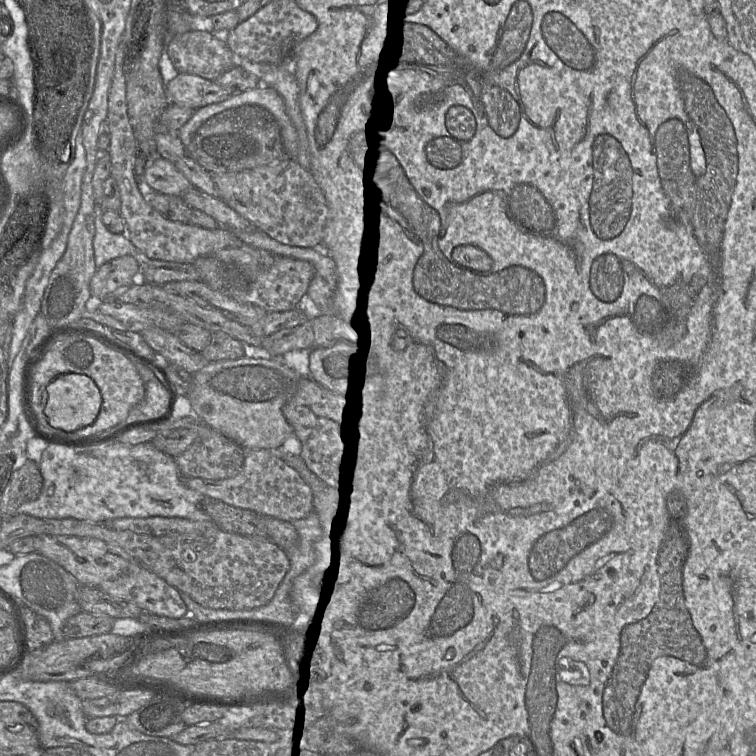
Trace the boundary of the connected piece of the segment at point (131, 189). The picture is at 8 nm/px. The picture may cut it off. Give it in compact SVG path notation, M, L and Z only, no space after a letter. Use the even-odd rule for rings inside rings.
M115 65L114 76L108 93L107 120L110 127L110 144L107 150L111 159L111 176L117 181L121 206L119 213L125 221L125 233L138 251L149 259L194 262L197 258L211 255L219 250L236 247L243 242L229 228L218 225L207 229L192 223L174 222L156 211L142 193L142 185L134 173L137 141L130 123L126 101L126 78L122 65Z

